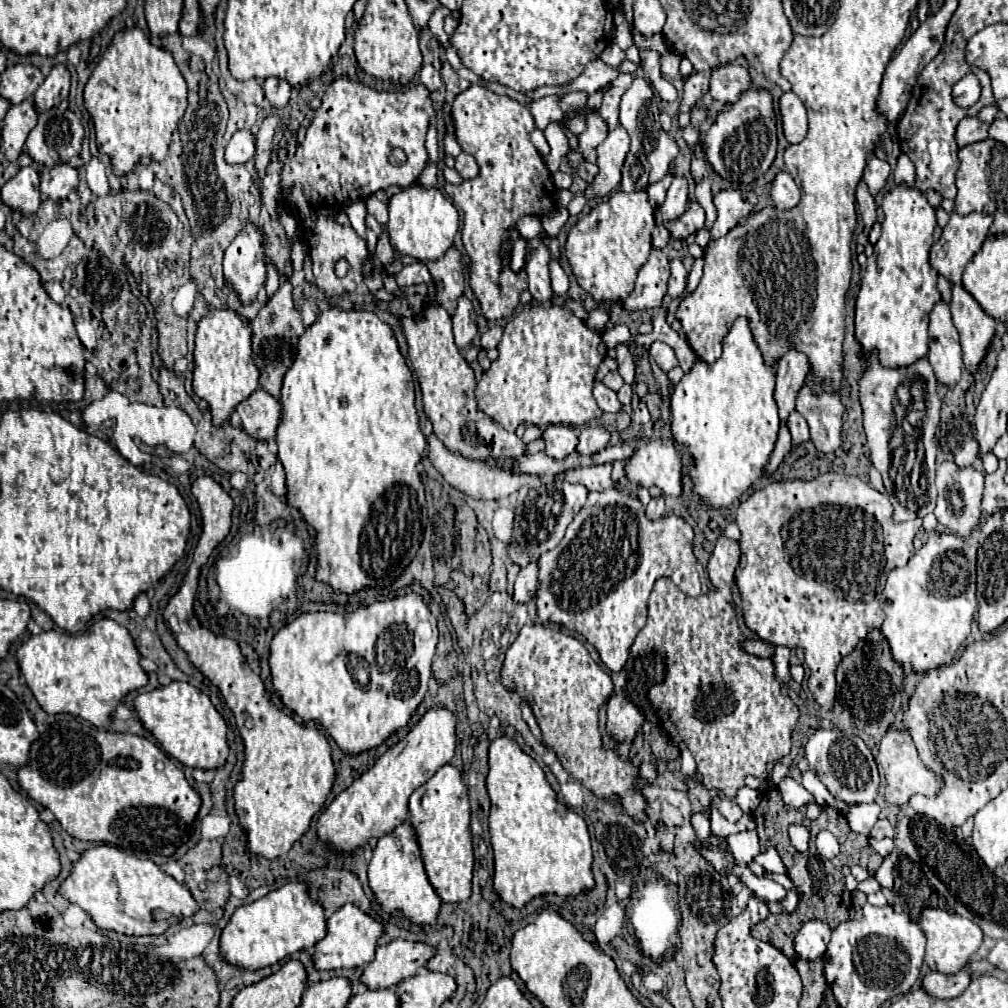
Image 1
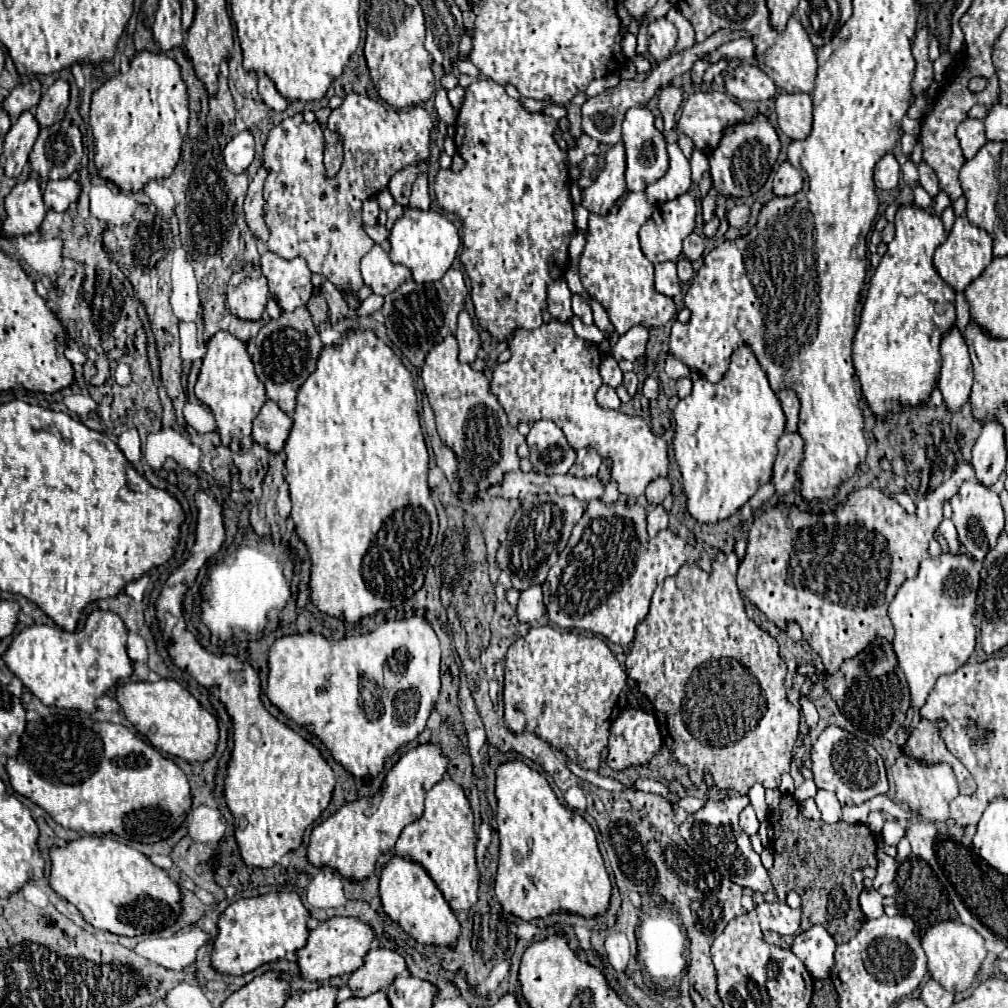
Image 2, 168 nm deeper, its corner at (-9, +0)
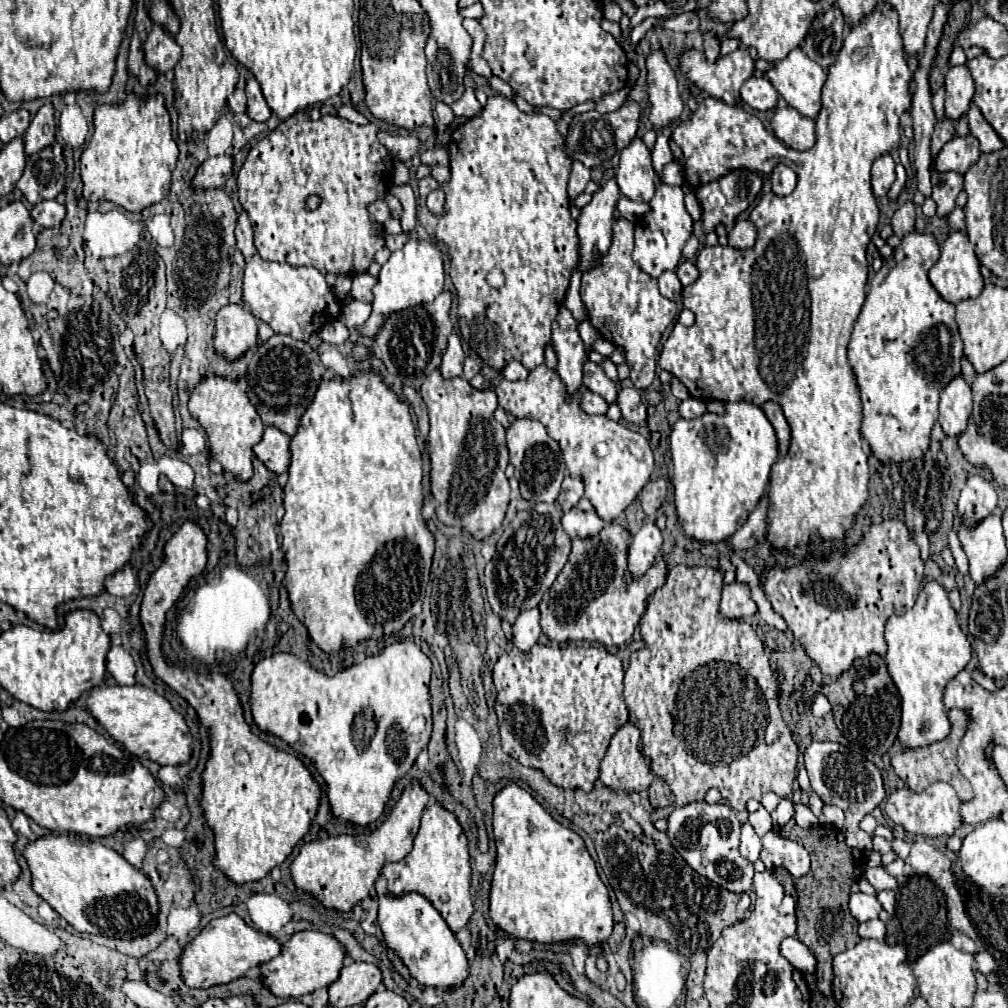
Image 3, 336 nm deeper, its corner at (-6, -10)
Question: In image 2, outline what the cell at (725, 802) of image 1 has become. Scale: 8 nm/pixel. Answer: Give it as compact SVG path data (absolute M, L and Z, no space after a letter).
M746 806L740 814L740 826L746 834L756 834L758 832L758 820L756 820L756 814L754 814L754 808L752 806Z

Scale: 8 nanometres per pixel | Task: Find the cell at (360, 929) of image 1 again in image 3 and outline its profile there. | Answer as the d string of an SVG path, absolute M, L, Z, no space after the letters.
M305 930L295 932L285 944L281 944L279 956L259 966L261 982L279 998L299 998L319 988L327 988L333 980L337 980L339 970L343 968L345 948L335 940L335 936Z

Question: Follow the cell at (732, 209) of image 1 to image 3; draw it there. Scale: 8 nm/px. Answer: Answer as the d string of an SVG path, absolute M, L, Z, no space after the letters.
M737 220L733 230L729 232L729 246L743 250L743 248L753 248L757 240L757 228L749 220Z

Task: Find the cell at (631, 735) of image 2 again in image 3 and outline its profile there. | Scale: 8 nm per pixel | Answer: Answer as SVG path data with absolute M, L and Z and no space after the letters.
M625 724L617 730L611 746L601 760L599 780L613 790L623 790L627 794L641 792L653 782L653 772L649 762L637 748L639 730L633 724Z

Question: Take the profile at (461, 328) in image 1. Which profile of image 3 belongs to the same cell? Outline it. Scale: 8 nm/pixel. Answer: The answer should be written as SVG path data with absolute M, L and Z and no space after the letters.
M451 334L449 342L447 342L447 350L443 354L441 368L439 368L441 376L445 380L461 376L461 372L463 372L463 360L465 360L465 354L463 354L463 348L461 348L461 340L457 338L457 334Z

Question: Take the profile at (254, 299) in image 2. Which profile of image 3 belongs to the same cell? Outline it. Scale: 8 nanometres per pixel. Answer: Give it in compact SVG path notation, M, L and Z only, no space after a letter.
M229 304L215 316L215 352L227 360L237 360L257 344L257 320L249 308Z

